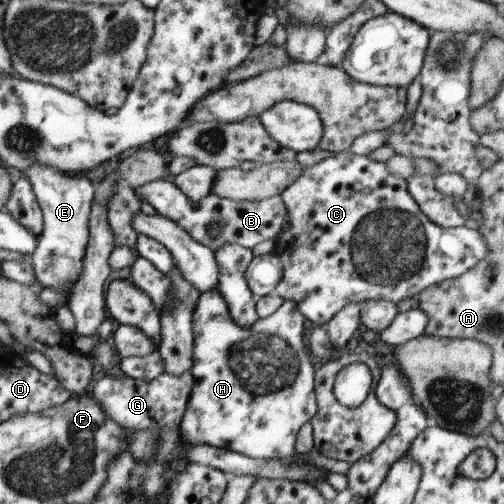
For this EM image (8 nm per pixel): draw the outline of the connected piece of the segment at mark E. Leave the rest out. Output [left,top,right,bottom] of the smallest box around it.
[23,164,96,298]

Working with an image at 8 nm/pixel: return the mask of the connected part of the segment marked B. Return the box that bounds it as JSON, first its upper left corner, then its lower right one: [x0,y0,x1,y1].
[135,178,288,251]

